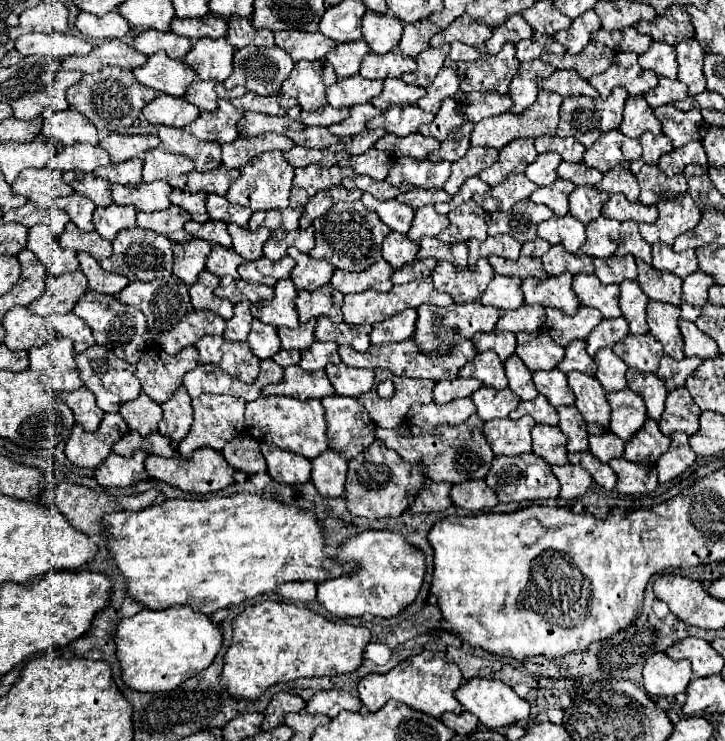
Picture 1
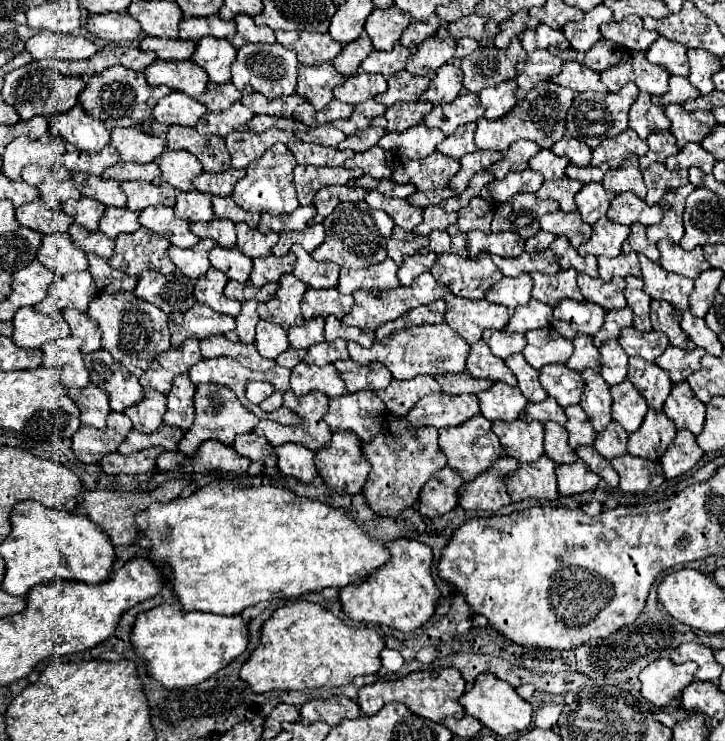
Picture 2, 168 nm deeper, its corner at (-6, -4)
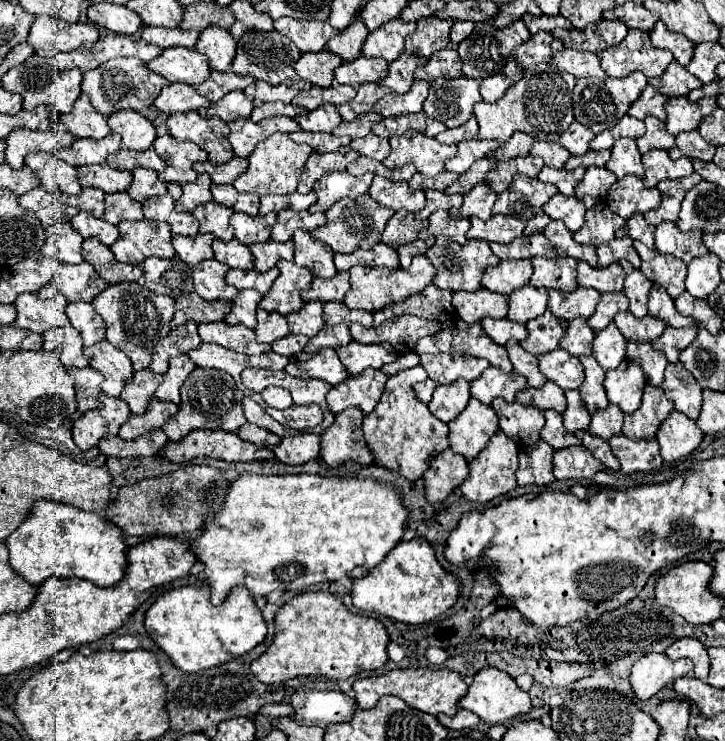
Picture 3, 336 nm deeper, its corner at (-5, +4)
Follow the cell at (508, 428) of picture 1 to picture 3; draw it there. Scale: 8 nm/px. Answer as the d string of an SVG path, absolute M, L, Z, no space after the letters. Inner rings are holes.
M495 398L491 406L499 416L499 428L517 446L529 446L539 440L539 432L545 424L541 410L533 406L523 406L519 402L507 404L505 400L499 400L499 398Z

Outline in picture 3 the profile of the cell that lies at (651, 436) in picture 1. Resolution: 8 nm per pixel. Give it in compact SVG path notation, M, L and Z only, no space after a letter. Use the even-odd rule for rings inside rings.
M647 384L645 392L643 392L641 406L635 412L625 414L623 434L633 440L653 438L659 424L669 416L671 410L673 410L673 404L665 396L663 388Z

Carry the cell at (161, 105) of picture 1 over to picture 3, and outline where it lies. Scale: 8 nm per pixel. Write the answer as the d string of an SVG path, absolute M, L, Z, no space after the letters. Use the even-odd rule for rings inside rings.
M183 82L165 86L161 90L161 94L155 98L157 110L161 110L165 114L191 112L191 110L207 108L207 104L211 104L211 102L207 98L203 98L201 94L197 94L197 90L191 84L183 84Z

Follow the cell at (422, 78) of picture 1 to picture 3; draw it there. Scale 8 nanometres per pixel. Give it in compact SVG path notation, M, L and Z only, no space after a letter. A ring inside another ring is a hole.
M437 16L419 20L417 30L405 40L405 50L415 56L431 58L433 52L449 46L451 26L453 26L453 20L439 20Z

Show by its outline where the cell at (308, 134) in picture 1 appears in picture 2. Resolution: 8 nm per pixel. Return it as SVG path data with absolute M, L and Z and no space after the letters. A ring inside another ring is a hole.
M332 124L310 128L310 130L300 134L302 142L312 142L312 144L320 144L320 146L336 146L344 138L346 138L346 134L340 132L338 128L334 128Z

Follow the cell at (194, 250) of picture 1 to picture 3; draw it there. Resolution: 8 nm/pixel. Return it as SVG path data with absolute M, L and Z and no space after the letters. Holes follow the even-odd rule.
M197 234L197 236L173 236L173 248L177 252L177 256L193 266L201 260L213 258L213 250L211 250L211 242L213 236L211 234Z

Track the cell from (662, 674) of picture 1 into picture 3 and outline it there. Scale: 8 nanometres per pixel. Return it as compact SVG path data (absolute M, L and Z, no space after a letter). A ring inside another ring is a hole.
M651 652L633 664L629 682L639 700L649 700L661 688L671 686L675 678L691 676L691 674L693 674L691 660L673 662L665 654Z

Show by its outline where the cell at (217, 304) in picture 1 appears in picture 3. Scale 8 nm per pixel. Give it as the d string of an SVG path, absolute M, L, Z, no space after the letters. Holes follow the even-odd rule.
M203 260L193 266L193 284L195 292L203 300L233 300L237 296L237 288L225 282L229 266L217 260Z

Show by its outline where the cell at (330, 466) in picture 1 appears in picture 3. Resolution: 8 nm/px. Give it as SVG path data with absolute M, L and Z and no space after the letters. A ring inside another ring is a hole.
M359 408L335 414L335 422L321 436L321 458L329 468L339 468L345 462L373 464L373 452L363 438L363 418Z

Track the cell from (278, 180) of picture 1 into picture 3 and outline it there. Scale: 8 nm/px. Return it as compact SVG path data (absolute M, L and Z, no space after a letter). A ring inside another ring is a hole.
M271 134L269 138L265 138L263 142L259 142L255 146L255 150L251 152L249 160L249 168L247 172L243 172L235 182L235 190L239 192L257 192L257 194L291 194L297 190L299 184L299 176L303 172L303 164L307 162L307 158L311 156L313 148L307 144L297 144L289 138L289 134Z

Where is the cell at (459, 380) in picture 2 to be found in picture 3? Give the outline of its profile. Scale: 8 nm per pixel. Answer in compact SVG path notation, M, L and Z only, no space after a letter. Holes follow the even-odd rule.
M421 354L421 366L437 384L453 384L459 378L473 382L489 366L487 360L459 354Z

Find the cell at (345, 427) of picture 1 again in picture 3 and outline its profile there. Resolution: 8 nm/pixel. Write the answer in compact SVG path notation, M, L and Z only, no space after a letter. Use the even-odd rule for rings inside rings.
M367 368L365 372L359 372L359 376L349 376L345 382L329 390L327 404L331 412L339 414L349 406L357 406L363 414L369 414L377 406L387 378L389 376L383 370L375 368Z

